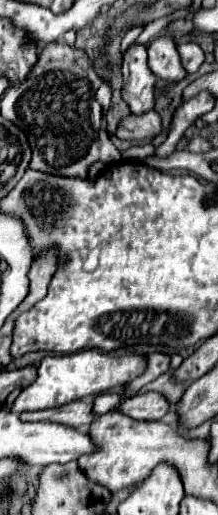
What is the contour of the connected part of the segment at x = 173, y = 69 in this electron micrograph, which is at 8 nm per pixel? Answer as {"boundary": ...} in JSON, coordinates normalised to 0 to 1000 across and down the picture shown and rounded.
{"boundary":[[[739,68],[683,83],[683,130],[729,153],[830,157],[858,142],[839,138],[812,83],[794,72]]]}

